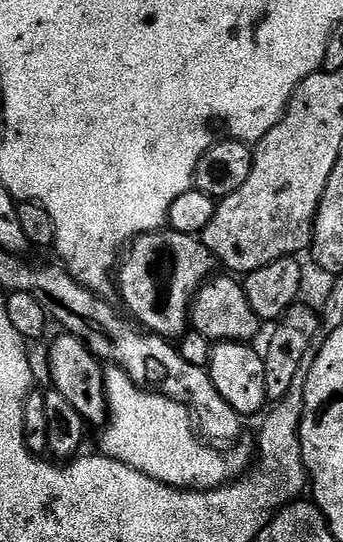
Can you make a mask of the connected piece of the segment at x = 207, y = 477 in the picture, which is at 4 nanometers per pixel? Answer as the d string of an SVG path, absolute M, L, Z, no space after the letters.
M116 367L105 369L105 394L109 404L109 420L100 430L100 433L102 432L101 449L105 457L115 459L164 485L170 485L176 489L199 489L202 491L215 489L219 485L227 485L250 468L251 457L249 461L247 446L238 444L233 447L238 447L238 449L233 449L230 453L220 453L217 450L220 448L206 443L199 436L186 405L180 405L179 402L172 401L162 393L141 389L122 369Z

